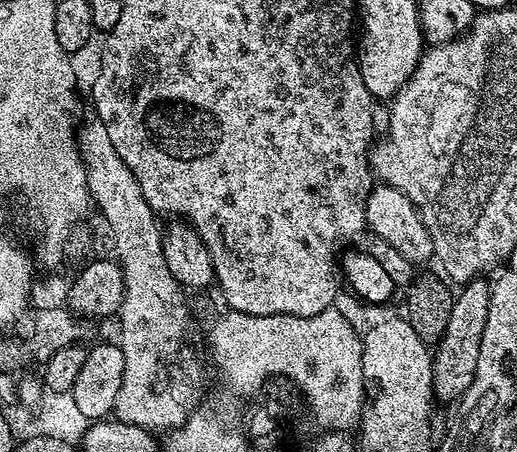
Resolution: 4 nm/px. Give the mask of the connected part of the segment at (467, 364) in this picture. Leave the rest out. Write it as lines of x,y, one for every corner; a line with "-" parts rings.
486,278
470,279
462,284
455,295
453,313
449,313
449,325
433,351
433,389
436,400
458,400
473,385
477,373
477,357
481,354
481,333
485,333
485,320
489,317
491,283

